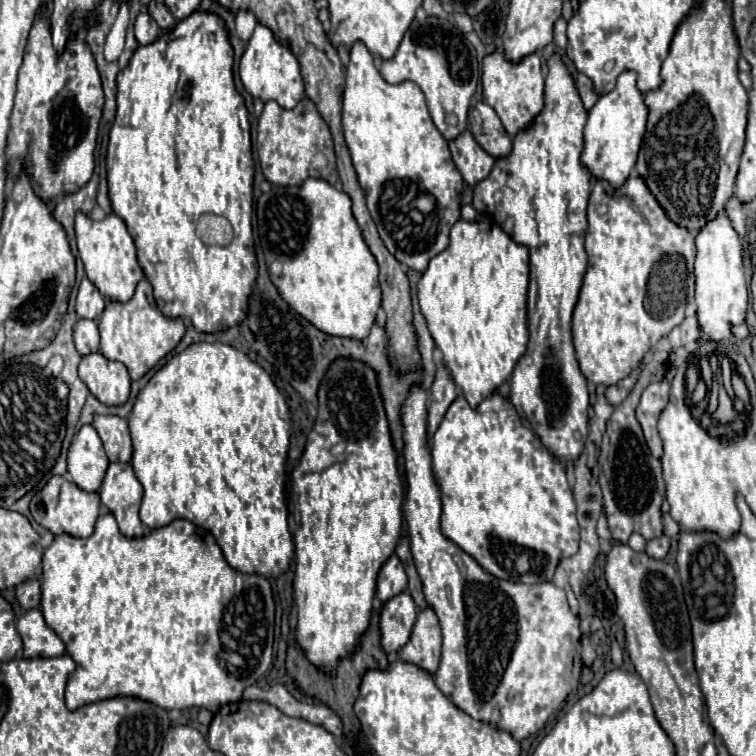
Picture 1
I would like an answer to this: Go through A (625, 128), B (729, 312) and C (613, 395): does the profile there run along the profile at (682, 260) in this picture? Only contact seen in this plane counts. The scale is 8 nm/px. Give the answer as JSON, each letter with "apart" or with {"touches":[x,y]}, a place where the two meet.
{"A":{"touches":[607,183]},"B":{"touches":[693,267]},"C":{"touches":[621,379]}}

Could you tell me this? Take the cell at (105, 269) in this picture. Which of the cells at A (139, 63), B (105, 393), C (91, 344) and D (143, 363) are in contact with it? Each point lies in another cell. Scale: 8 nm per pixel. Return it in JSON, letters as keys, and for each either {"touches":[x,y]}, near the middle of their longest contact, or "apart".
{"A":{"touches":[133,241]},"B":"apart","C":"apart","D":{"touches":[131,296]}}

